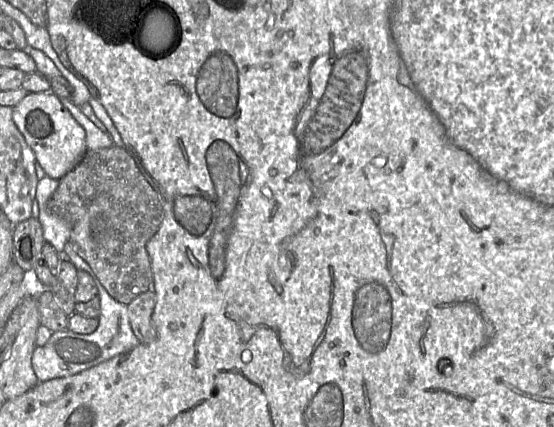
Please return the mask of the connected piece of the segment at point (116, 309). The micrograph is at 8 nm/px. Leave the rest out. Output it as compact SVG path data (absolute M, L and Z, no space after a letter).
M70 241L65 244L63 253L78 270L87 272L97 286L100 298L99 324L97 329L90 334L75 333L70 330L54 332L45 345L36 346L32 355L32 367L39 382L75 375L116 355L127 353L140 344L131 328L127 305L111 297L90 265L75 252Z

